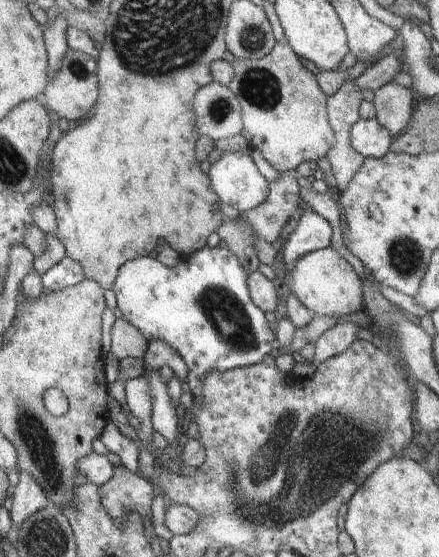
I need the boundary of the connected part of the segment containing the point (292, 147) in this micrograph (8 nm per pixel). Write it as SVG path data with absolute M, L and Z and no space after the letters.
M277 44L271 53L256 60L238 60L231 55L224 59L233 68L234 76L227 89L240 105L243 124L241 135L246 138L248 147L255 148L278 172L296 172L303 162L316 162L328 154L335 143L335 136L329 125L327 97L321 91L315 75L303 67L288 45Z

